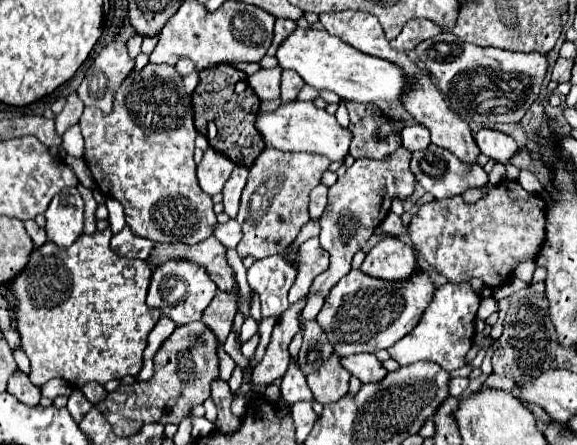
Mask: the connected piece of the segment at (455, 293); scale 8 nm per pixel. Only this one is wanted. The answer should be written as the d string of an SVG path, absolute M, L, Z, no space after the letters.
M443 284L435 290L431 304L423 312L419 324L407 338L399 340L395 346L389 348L389 354L393 360L397 360L401 366L415 364L419 360L431 360L439 364L443 370L451 372L455 368L465 366L465 354L469 352L475 336L475 318L477 318L477 308L479 308L479 296L473 292L471 284Z

